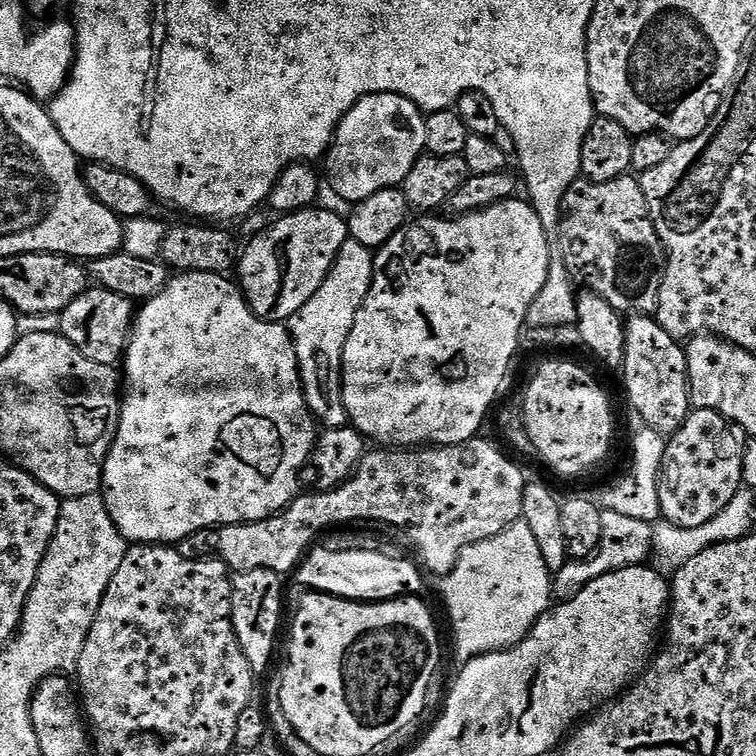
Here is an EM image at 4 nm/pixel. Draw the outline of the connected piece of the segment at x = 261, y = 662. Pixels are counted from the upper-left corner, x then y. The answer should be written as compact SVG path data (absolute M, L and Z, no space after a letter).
M246 570L232 576L232 621L234 634L238 638L238 646L242 646L242 654L250 664L253 672L263 674L272 664L272 655L276 652L276 635L280 632L280 595L284 588L280 585L281 573L270 570Z

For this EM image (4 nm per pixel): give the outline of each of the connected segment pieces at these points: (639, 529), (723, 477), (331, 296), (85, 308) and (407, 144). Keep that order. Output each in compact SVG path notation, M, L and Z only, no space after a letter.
M602 511L602 538L599 548L589 560L570 560L562 570L553 575L553 599L557 603L572 601L587 584L602 574L616 572L619 569L635 568L645 565L651 557L653 525L635 520L612 511Z
M693 408L686 422L674 435L667 437L664 460L661 463L658 498L661 502L660 515L667 523L679 528L706 526L710 518L718 518L726 506L730 506L730 498L742 491L742 454L746 450L749 439L734 422L730 422L722 414L705 408Z
M348 239L342 250L338 250L330 274L322 286L318 286L318 294L302 306L299 316L292 317L286 324L296 347L308 408L324 428L347 428L350 424L344 405L344 347L346 338L350 338L354 318L358 318L358 310L362 310L362 302L366 302L366 294L372 289L373 274L373 249Z
M99 286L89 287L70 306L59 313L60 335L64 336L90 362L119 365L128 350L128 338L132 334L134 323L133 301L122 298L122 294L114 294L114 290L106 290Z
M383 92L382 94L374 94L367 96L358 101L354 107L342 118L342 122L336 128L336 134L332 138L332 145L328 147L326 153L326 161L328 160L328 176L326 172L326 184L333 188L338 195L344 200L349 200L349 205L355 206L361 204L366 198L370 198L370 194L378 194L378 190L383 188L395 188L403 185L406 174L410 174L410 170L414 166L414 162L418 162L418 158L425 155L426 152L426 116L425 113L414 102L410 102L410 98L399 96L398 94L390 94Z

